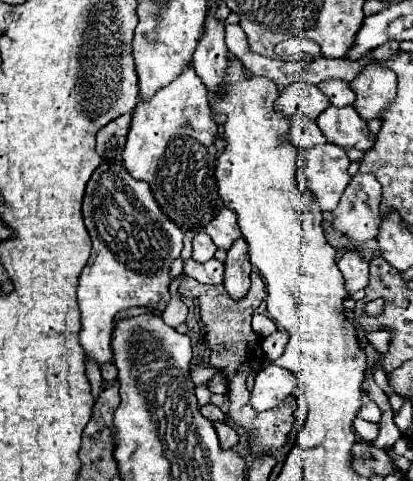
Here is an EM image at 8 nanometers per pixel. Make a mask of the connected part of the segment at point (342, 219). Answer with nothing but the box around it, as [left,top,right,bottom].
[331,174,381,242]

